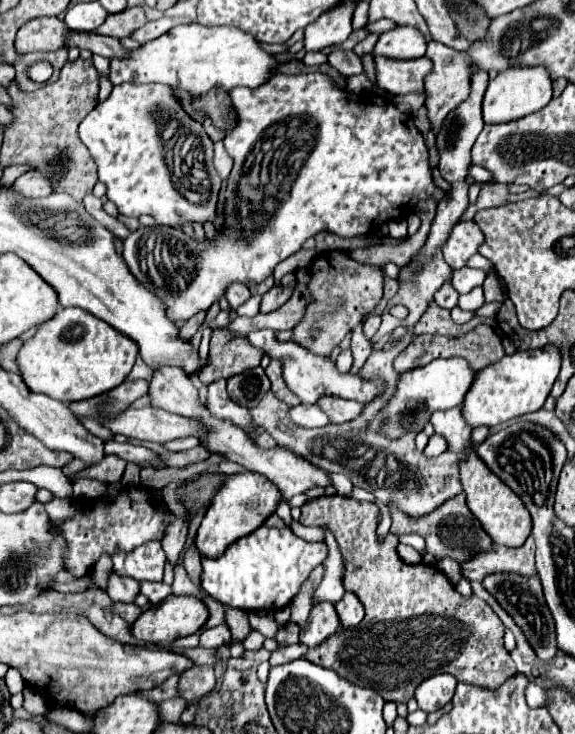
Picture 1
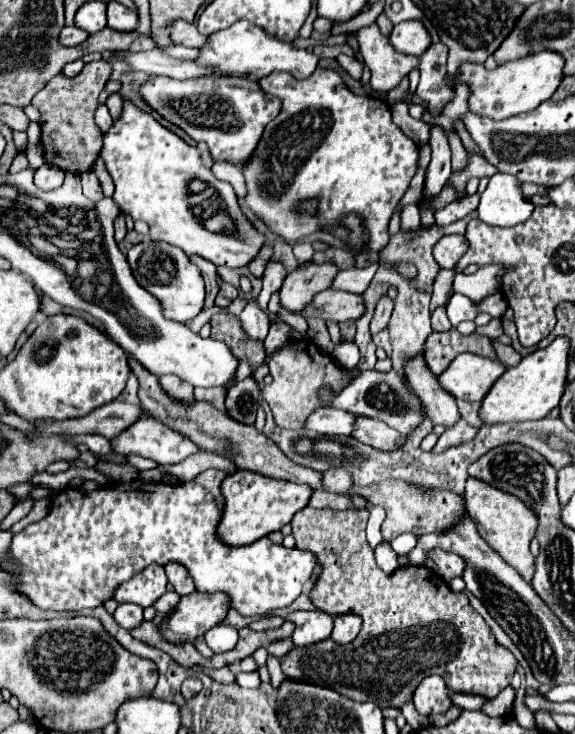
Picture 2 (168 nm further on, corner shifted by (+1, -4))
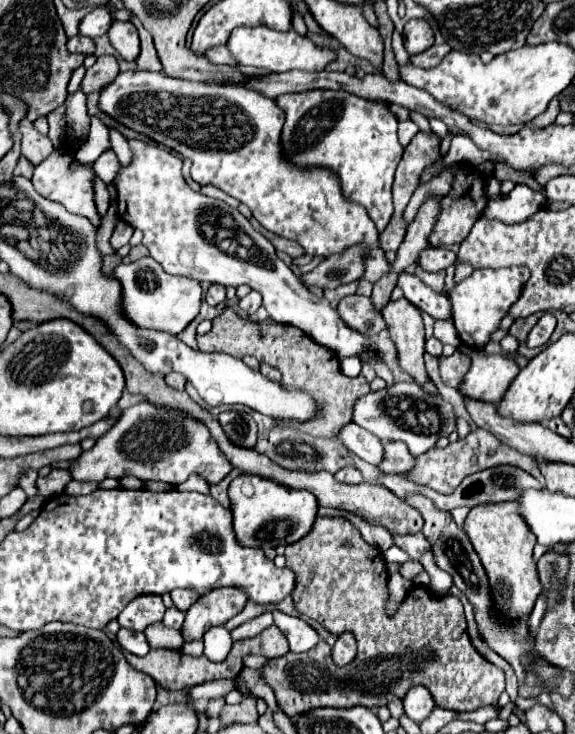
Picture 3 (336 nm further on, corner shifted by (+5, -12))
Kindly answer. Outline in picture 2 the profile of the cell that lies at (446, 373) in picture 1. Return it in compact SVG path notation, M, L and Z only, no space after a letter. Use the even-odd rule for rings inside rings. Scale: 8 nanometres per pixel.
M459 354L437 380L453 398L481 402L503 372L505 366L499 360L481 358L477 354Z

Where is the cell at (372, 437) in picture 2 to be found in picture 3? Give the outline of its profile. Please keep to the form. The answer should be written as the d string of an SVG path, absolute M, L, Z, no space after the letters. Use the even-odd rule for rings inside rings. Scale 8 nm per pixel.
M387 442L385 444L385 460L381 464L381 472L391 474L407 474L415 466L415 458L401 442Z

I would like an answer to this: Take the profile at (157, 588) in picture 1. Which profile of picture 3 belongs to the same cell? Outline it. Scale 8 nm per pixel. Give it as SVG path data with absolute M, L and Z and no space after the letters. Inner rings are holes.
M169 608L165 612L165 618L163 618L163 624L167 628L175 628L175 630L181 630L183 628L183 622L185 622L185 612L177 610L177 608Z

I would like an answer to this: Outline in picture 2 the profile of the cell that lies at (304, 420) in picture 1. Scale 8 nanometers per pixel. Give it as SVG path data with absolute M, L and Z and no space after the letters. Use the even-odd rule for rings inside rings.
M315 408L305 422L307 430L315 430L327 436L351 436L355 416L337 408Z

